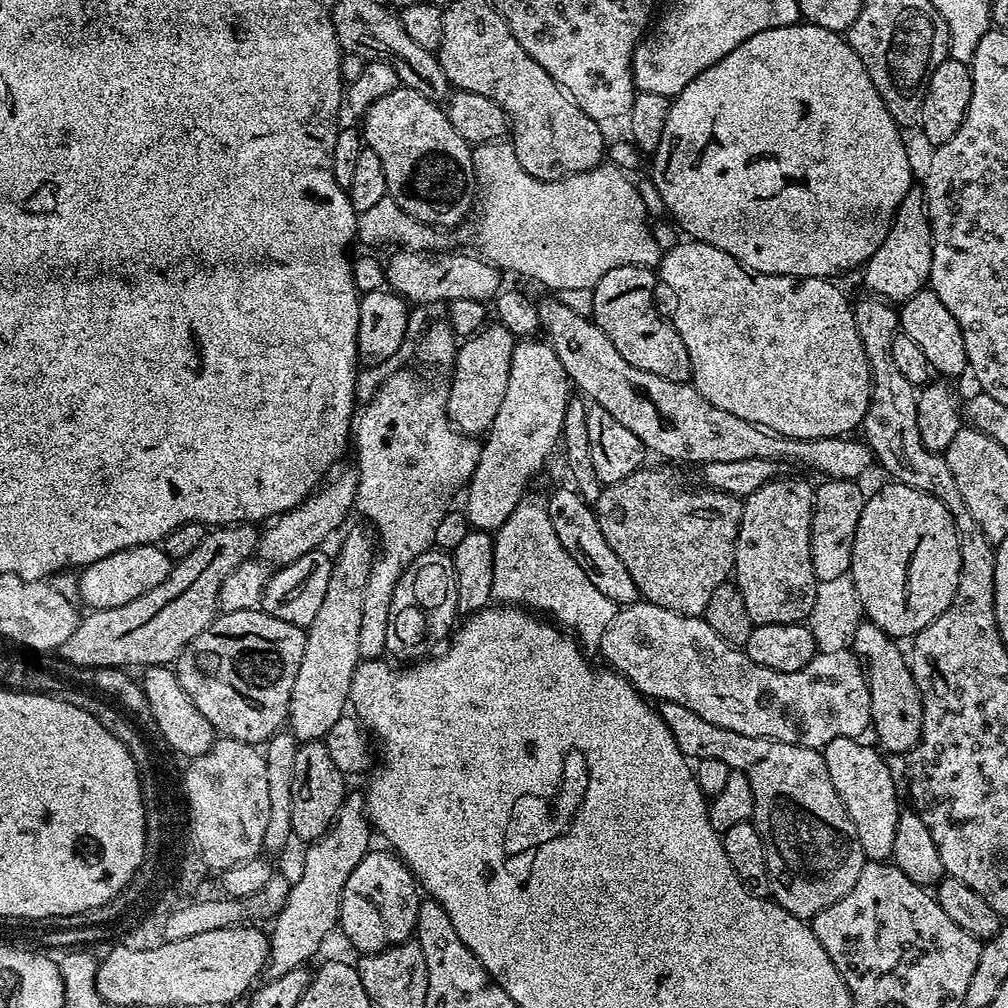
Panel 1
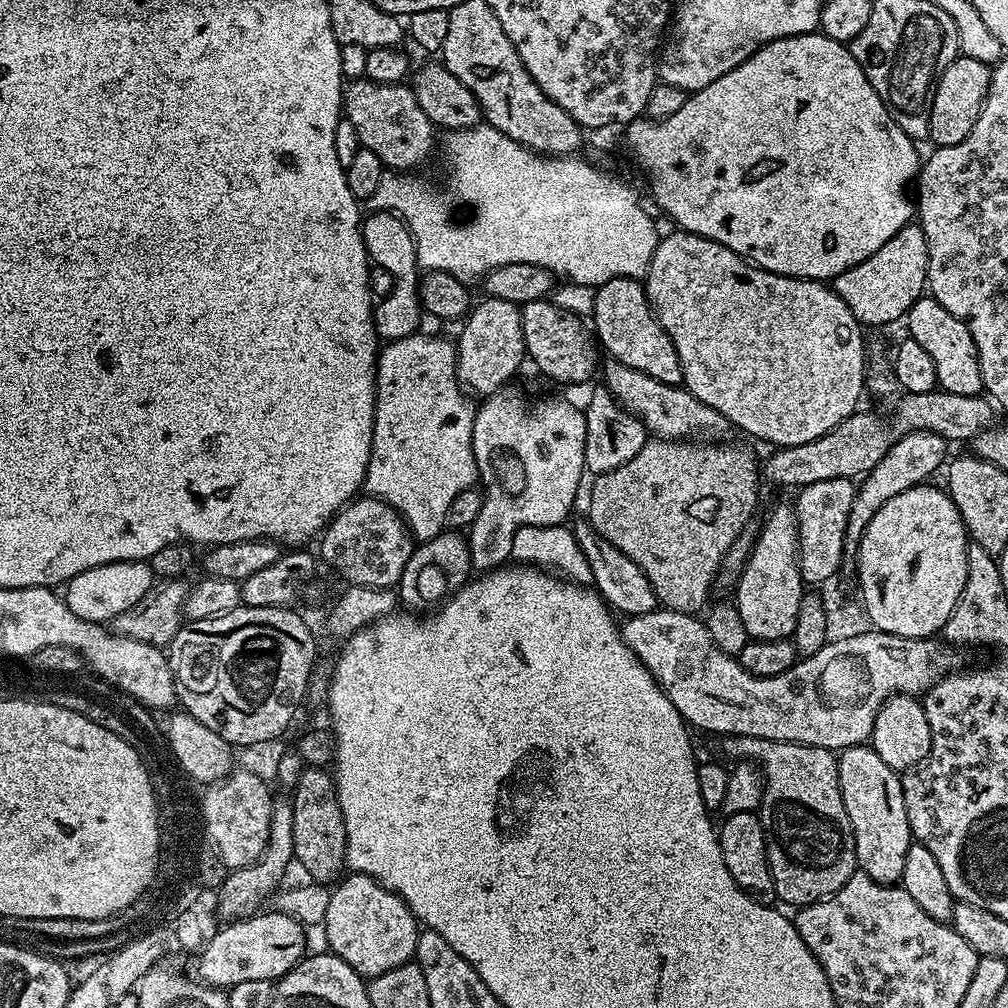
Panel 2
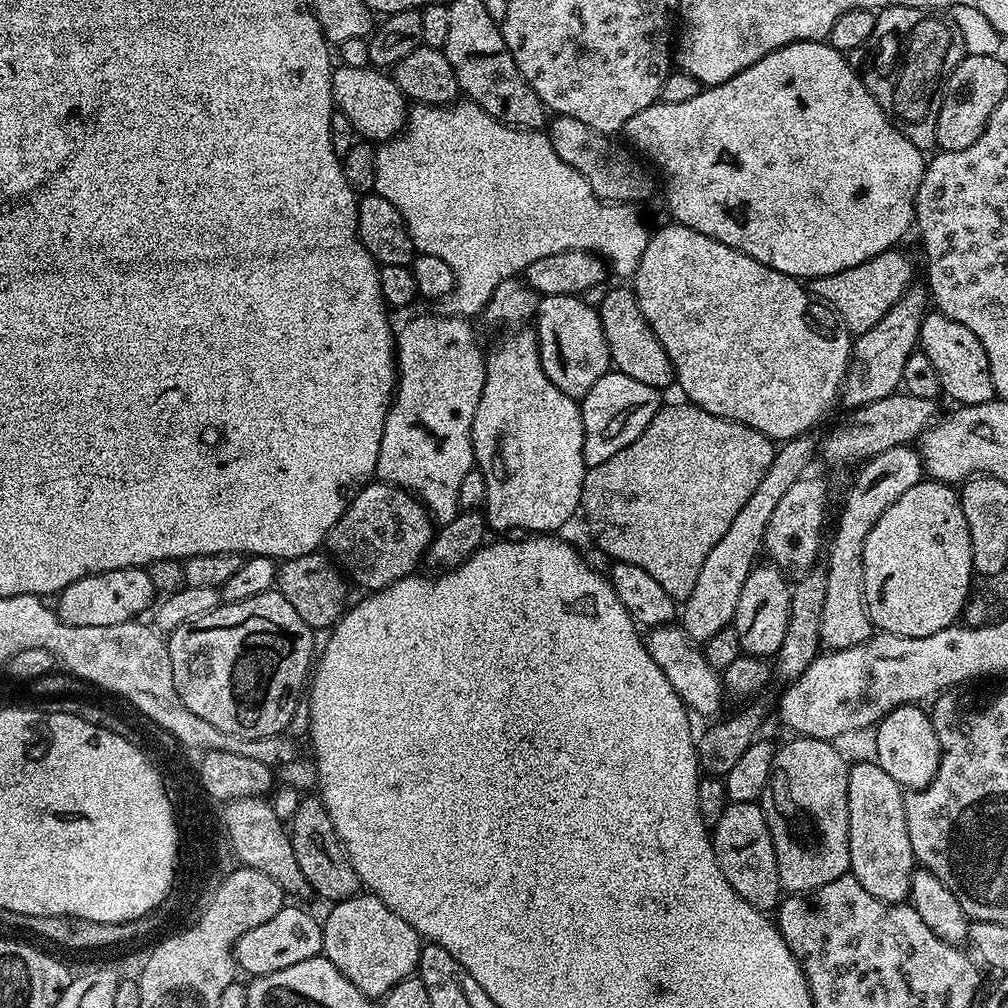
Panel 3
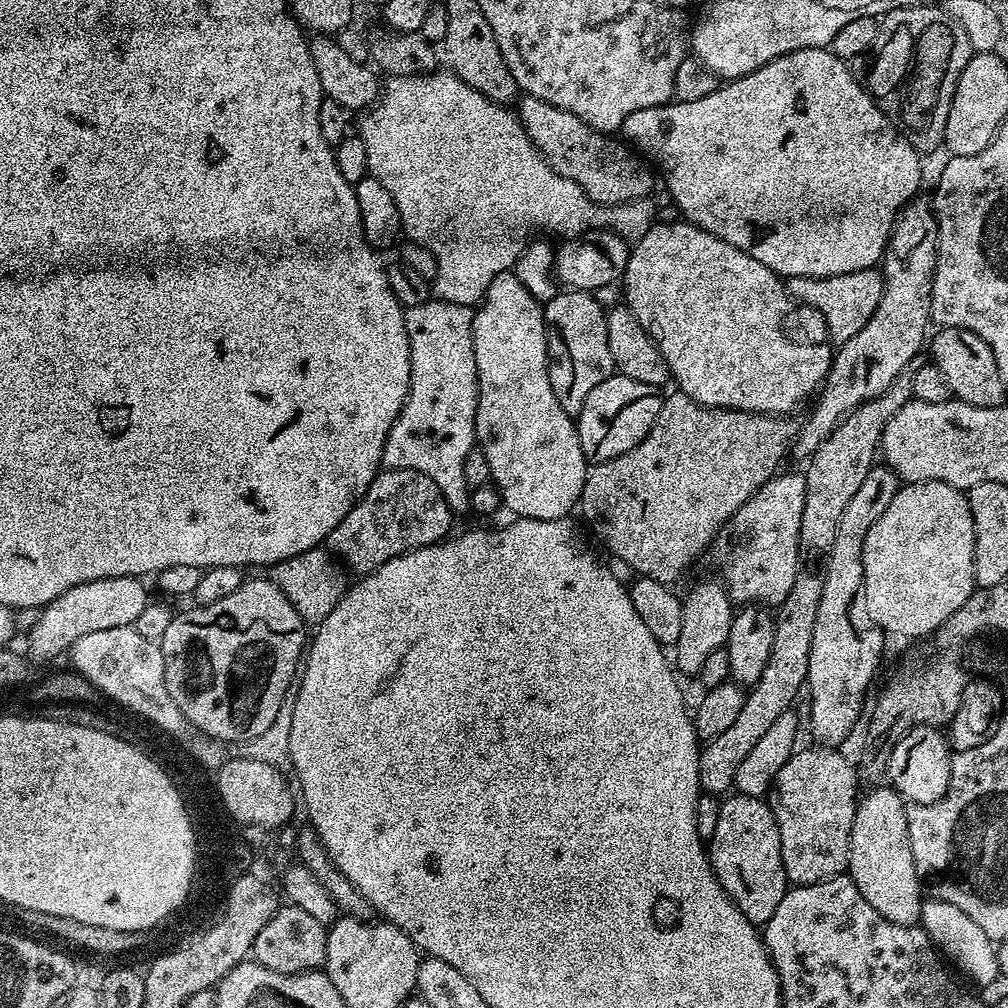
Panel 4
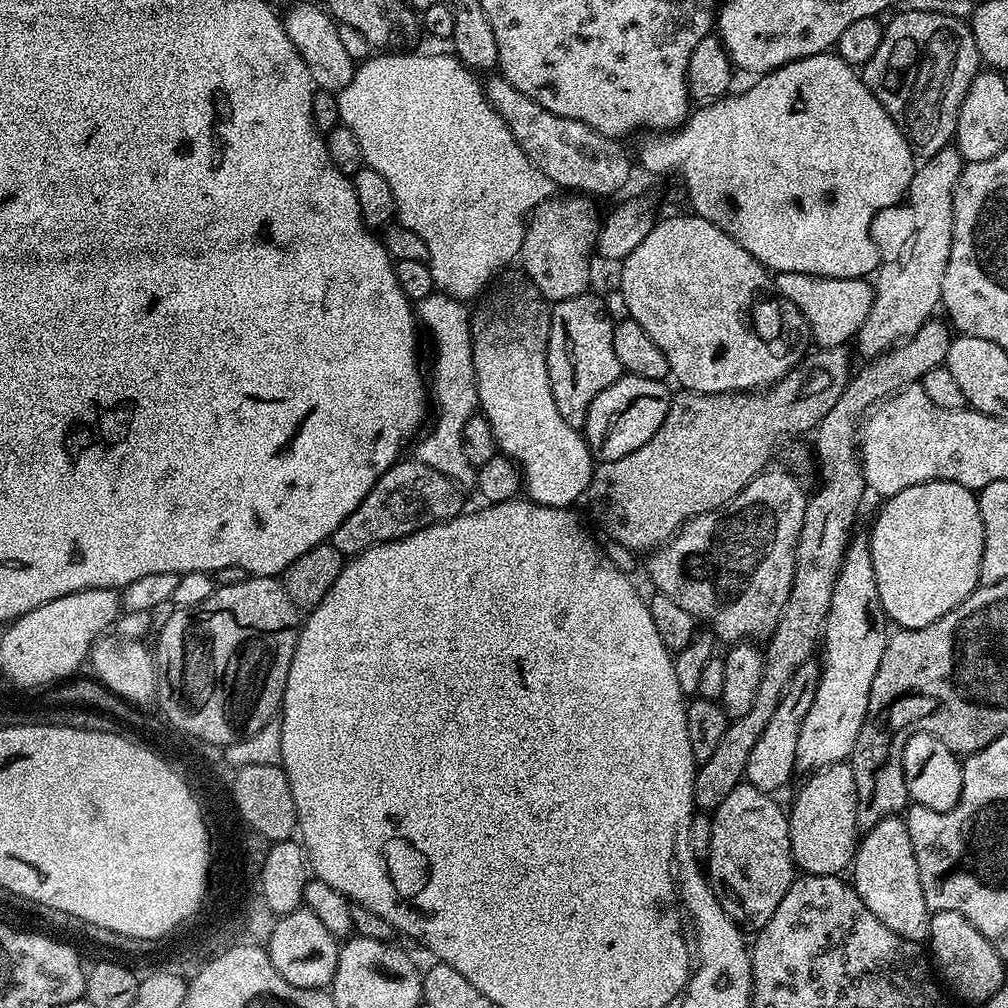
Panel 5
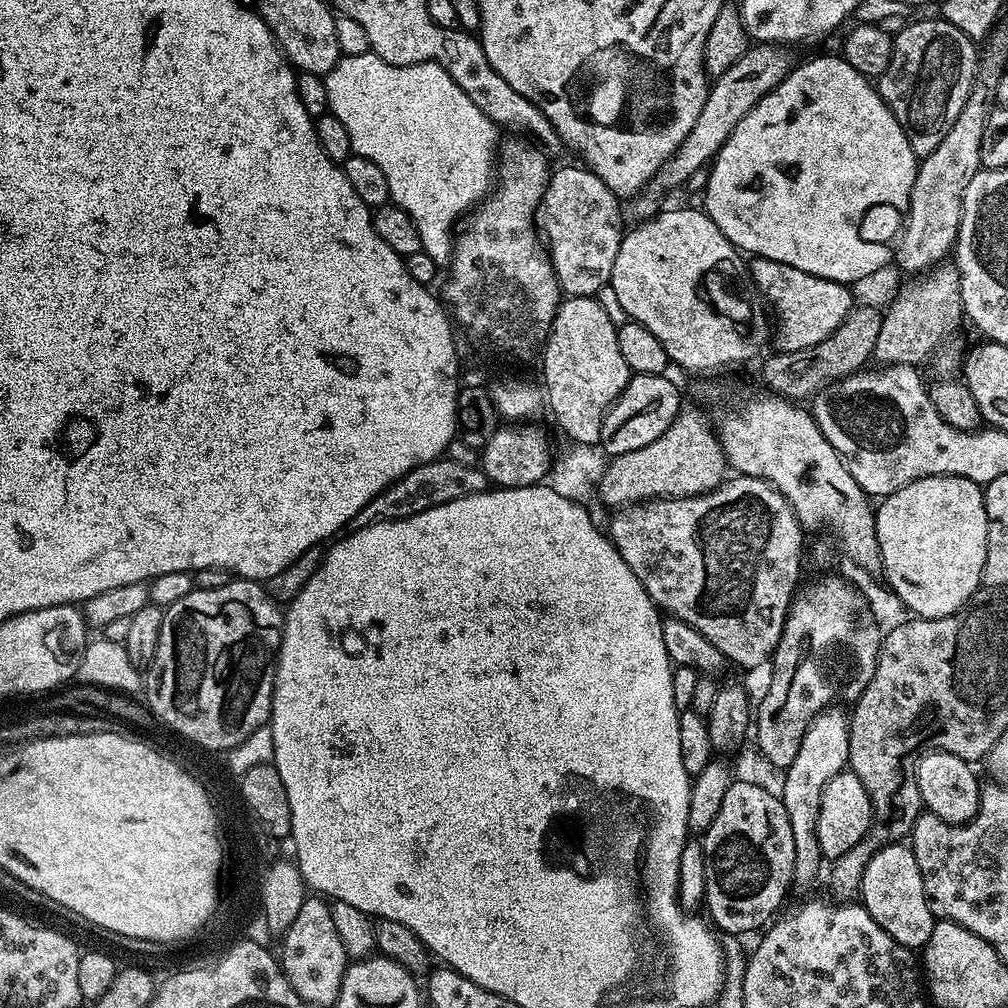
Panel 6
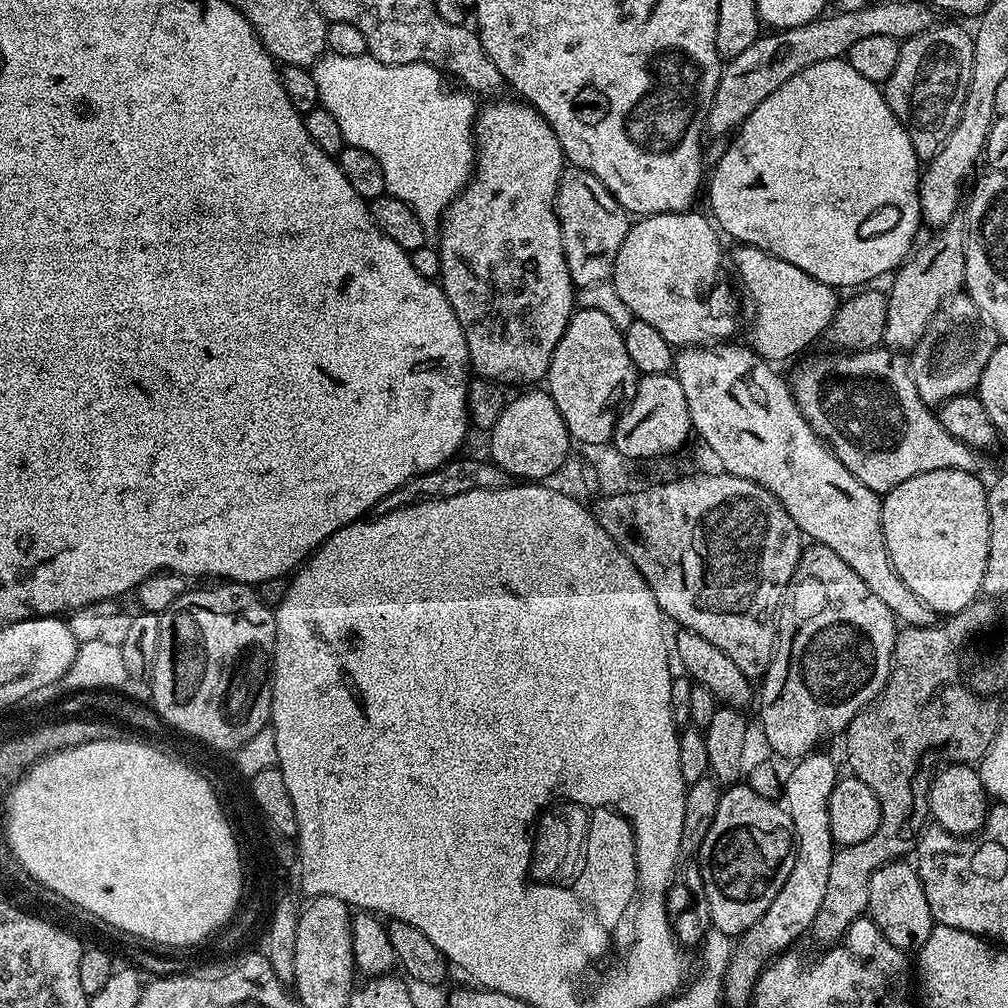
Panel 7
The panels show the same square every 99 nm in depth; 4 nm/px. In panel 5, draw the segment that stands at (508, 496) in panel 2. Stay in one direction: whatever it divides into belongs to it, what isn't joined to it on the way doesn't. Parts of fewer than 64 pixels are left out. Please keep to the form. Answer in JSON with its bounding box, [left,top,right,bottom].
[472,280,594,508]

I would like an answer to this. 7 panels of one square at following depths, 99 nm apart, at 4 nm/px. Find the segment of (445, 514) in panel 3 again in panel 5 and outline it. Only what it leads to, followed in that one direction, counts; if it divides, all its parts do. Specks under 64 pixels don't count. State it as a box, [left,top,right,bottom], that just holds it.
[414,290,478,490]

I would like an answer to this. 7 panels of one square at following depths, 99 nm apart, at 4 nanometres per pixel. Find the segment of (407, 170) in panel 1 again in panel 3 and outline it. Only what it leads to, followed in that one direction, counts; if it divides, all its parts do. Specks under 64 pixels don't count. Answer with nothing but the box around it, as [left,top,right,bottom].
[332,66,410,142]

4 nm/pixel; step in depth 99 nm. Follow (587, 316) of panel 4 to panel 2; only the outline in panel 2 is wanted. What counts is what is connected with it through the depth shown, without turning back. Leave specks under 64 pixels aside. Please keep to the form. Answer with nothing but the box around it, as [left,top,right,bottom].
[520,298,598,384]

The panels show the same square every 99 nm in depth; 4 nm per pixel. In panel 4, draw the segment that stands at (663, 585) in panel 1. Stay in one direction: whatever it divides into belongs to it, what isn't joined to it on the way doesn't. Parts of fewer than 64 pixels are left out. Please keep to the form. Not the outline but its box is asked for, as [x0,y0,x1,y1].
[578,390,798,586]

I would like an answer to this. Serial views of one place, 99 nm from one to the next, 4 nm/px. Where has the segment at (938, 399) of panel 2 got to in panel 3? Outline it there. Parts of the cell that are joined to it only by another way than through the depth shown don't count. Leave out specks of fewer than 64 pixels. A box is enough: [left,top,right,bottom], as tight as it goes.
[822,394,937,465]

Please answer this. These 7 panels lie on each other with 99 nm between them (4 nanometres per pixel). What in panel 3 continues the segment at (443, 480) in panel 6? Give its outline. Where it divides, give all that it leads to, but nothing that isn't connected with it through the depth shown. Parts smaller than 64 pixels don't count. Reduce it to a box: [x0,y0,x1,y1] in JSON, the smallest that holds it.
[326,482,433,593]

